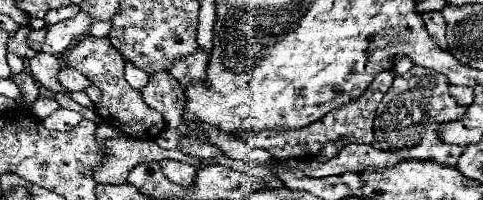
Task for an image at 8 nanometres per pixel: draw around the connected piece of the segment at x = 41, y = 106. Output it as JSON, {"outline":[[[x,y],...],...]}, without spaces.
{"outline":[[[39,98],[39,100],[35,100],[33,102],[33,106],[31,106],[31,110],[35,112],[35,116],[39,116],[39,118],[47,118],[49,114],[53,114],[55,110],[59,110],[61,106],[59,106],[59,102],[55,100],[55,98]]]}

